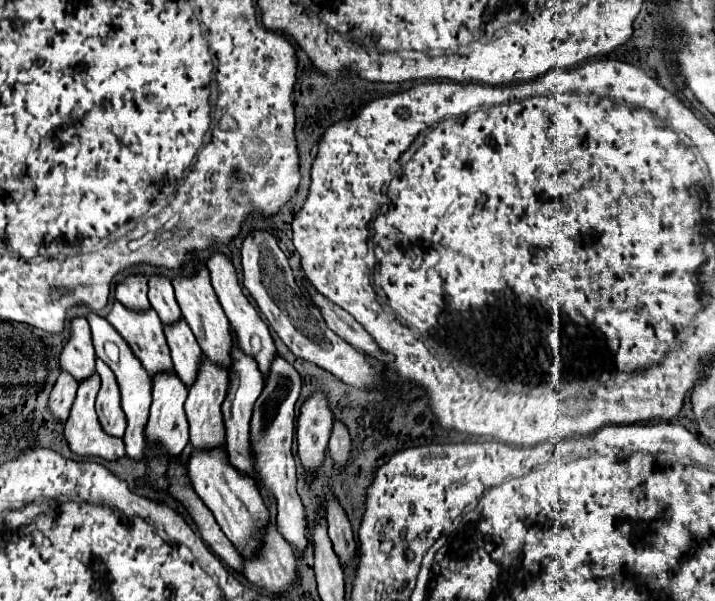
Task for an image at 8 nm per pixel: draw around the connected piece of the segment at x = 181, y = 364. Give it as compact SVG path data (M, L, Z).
M179 318L173 324L165 324L163 332L167 338L167 346L171 350L171 360L177 376L185 384L191 384L191 376L195 376L195 364L199 364L199 354L201 354L201 348L191 328L183 318Z

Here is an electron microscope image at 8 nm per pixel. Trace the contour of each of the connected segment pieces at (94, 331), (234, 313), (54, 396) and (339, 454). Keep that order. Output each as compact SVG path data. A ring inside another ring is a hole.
M87 312L87 322L91 328L91 338L93 338L93 346L97 356L113 370L117 384L121 388L121 404L123 404L123 412L127 416L127 432L123 436L125 446L127 446L127 456L141 460L143 458L143 448L145 448L145 424L147 424L147 416L149 416L149 406L151 406L151 380L147 370L143 368L143 364L139 364L137 356L133 356L131 346L125 344L125 340L115 332L115 328L111 328L111 324L95 314L95 312Z
M213 252L213 254L209 256L209 260L207 260L207 268L209 268L209 272L211 272L211 284L213 284L213 288L215 288L215 294L217 294L219 302L221 302L221 306L223 306L223 310L225 310L229 322L231 322L231 328L233 328L235 334L237 334L239 346L243 348L243 352L247 352L249 356L253 356L253 358L257 360L261 372L267 374L267 368L269 368L269 364L271 364L271 358L275 356L277 350L275 350L275 344L273 344L273 338L271 338L271 334L269 334L267 324L261 320L257 308L255 308L255 306L249 302L249 298L245 296L245 292L243 292L243 288L241 288L241 284L239 284L237 270L235 270L231 258L225 256L225 254L221 254L221 252Z
M59 368L57 382L55 382L53 390L51 390L49 408L61 422L65 422L67 416L69 416L69 408L71 408L71 404L75 400L75 392L77 392L77 382L73 380L73 376L69 372Z
M333 420L333 430L331 430L331 438L329 438L329 452L331 452L331 458L335 460L335 464L345 466L349 450L351 450L351 438L349 438L347 426L341 420Z

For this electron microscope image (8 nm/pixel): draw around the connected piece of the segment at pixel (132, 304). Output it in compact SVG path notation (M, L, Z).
M129 274L121 282L115 284L115 298L131 310L149 308L147 300L147 276L145 274Z

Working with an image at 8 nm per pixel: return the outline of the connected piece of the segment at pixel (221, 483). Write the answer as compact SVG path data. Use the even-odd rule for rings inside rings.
M223 446L193 448L187 460L187 470L195 492L213 512L223 534L235 544L235 548L245 558L251 558L251 554L255 554L261 546L261 530L269 522L269 512L261 500L255 480L231 466L227 450Z

